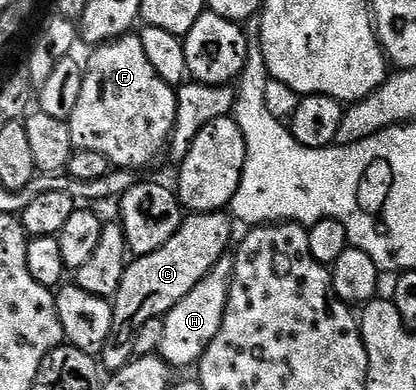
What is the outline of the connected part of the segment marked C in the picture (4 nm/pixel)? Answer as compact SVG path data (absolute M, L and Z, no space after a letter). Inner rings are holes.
M228 212L189 213L179 231L151 255L130 260L117 296L112 298L113 336L101 350L99 361L106 370L116 371L133 360L133 338L151 319L164 318L226 256L234 244L235 221ZM233 241L233 242L232 242ZM109 368L109 369L108 369Z

